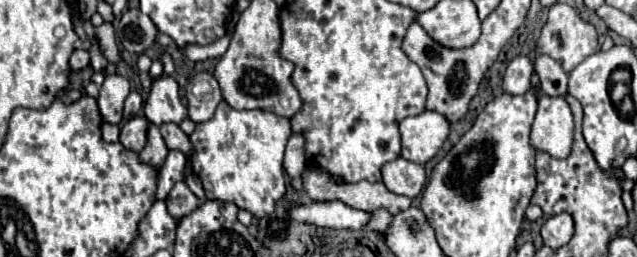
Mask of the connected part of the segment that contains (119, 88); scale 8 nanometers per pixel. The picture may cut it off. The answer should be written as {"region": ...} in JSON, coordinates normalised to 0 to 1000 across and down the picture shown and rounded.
{"region":[[[187,288],[165,296],[165,319],[159,327],[155,381],[152,381],[155,436],[159,436],[165,475],[171,475],[171,482],[187,482],[190,475],[193,397],[203,374],[203,358],[206,350],[203,350],[203,311],[199,304],[193,304]]]}

